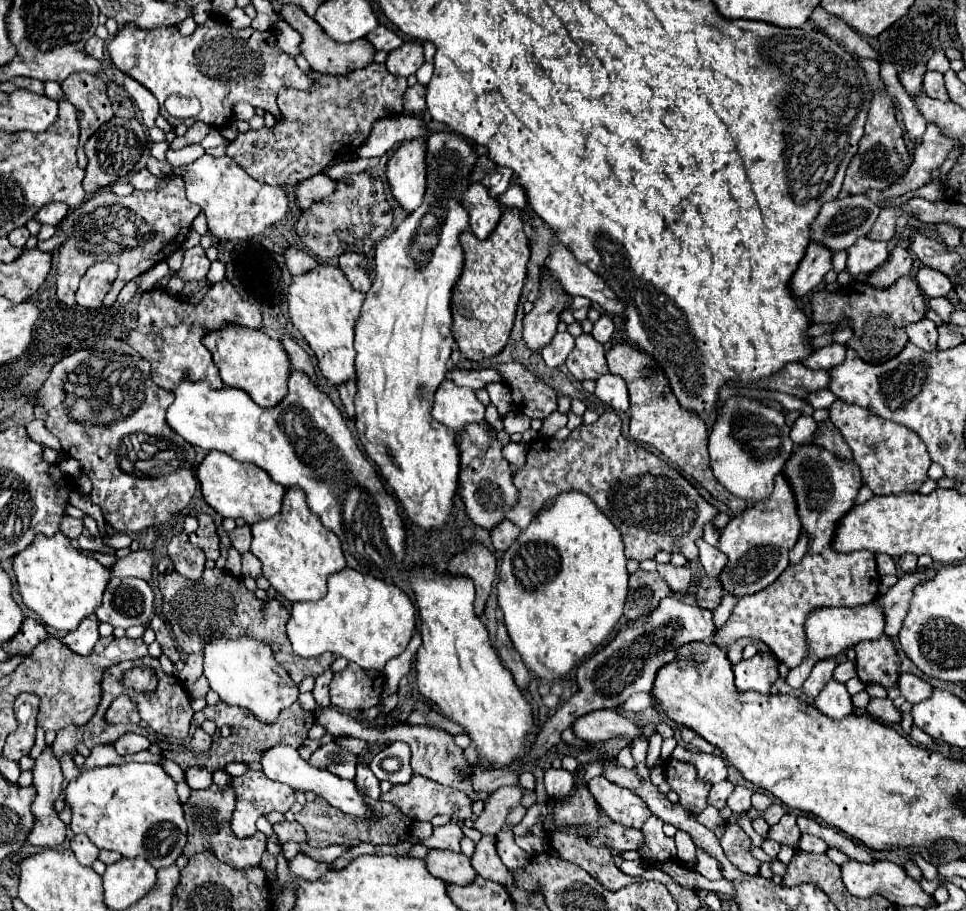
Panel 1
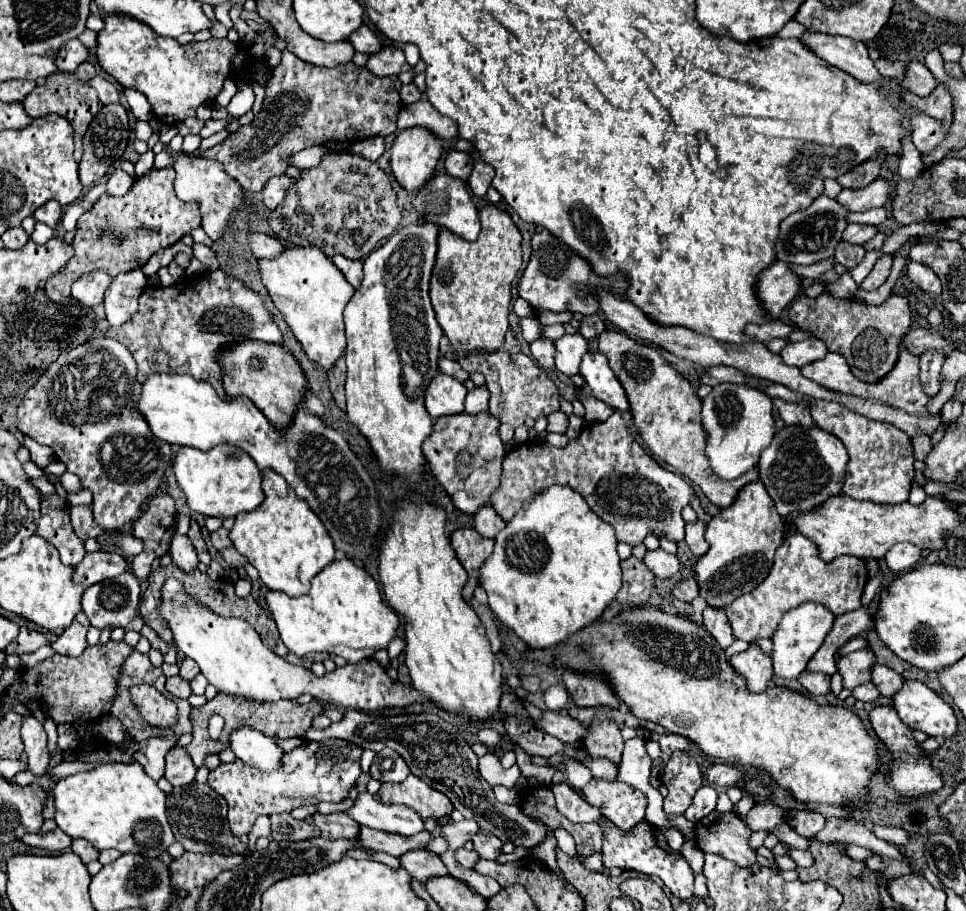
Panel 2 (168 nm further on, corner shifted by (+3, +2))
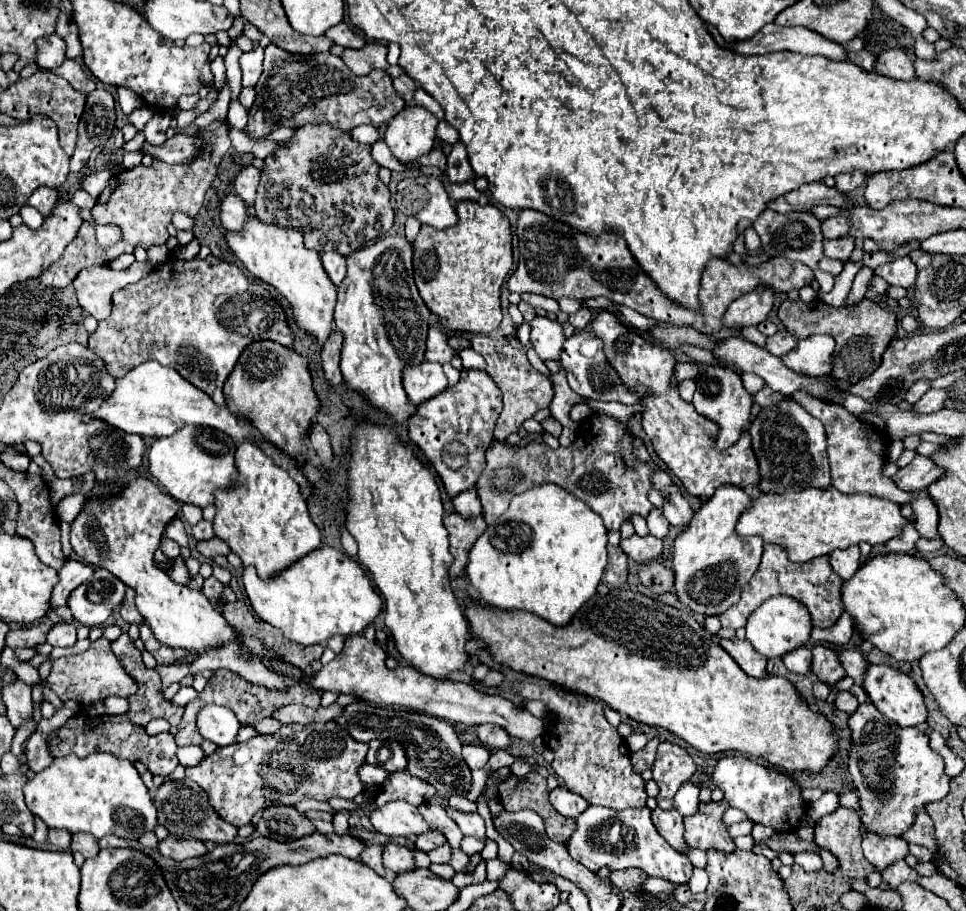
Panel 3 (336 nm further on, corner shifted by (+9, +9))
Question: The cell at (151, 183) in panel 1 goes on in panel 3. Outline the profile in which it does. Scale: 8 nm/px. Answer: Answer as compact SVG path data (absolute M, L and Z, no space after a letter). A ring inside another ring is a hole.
M106 170L96 172L96 174L88 174L88 176L84 176L84 178L80 180L80 190L88 192L92 198L98 198L98 196L102 194L102 190L108 186L110 176L112 176L112 174L108 174Z

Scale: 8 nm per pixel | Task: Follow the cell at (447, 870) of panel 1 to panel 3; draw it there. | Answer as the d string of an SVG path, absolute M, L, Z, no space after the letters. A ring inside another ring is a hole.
M386 844L382 850L382 862L386 868L394 870L396 874L400 872L408 872L414 868L414 858L412 858L412 850L398 846L398 844Z

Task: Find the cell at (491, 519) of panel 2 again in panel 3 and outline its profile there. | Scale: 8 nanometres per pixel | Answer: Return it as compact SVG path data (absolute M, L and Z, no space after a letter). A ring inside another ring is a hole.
M468 488L468 490L460 492L458 496L454 496L452 498L452 504L454 504L454 510L458 514L462 514L464 518L474 518L474 516L480 516L482 514L480 500L478 500L474 488Z

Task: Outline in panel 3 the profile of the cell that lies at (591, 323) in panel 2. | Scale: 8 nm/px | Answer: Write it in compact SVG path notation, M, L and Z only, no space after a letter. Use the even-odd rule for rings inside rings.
M580 308L578 312L574 312L574 314L570 314L568 316L568 322L576 328L576 330L584 330L588 324L590 324L590 320L592 320L592 312L588 310L588 308Z

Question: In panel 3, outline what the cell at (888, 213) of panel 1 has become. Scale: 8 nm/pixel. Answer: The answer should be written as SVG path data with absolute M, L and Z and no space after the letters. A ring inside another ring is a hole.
M836 214L826 220L822 220L822 236L824 238L840 238L848 236L848 216Z

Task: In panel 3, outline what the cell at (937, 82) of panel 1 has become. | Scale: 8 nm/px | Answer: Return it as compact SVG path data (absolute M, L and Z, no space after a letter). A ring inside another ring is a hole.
M884 50L878 54L874 72L894 78L894 80L912 80L914 78L914 66L912 60L902 50Z

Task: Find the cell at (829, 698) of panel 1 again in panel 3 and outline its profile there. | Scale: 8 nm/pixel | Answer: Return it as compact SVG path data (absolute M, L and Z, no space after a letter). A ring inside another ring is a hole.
M800 646L790 650L788 654L782 656L784 666L794 672L794 674L810 674L810 664L812 664L812 652L808 646Z

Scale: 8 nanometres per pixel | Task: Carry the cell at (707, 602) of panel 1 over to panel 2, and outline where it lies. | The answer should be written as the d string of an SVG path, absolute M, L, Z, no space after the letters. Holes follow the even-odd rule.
M686 579L686 581L678 583L678 585L672 589L672 595L674 595L676 599L680 599L680 601L690 603L690 601L694 601L694 599L700 595L698 589L700 589L700 587L698 587L698 581L696 581L696 579Z

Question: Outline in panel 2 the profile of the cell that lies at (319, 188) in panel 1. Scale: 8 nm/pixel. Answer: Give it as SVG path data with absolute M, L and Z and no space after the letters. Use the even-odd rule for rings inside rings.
M280 175L280 177L274 177L266 183L266 189L264 189L264 205L268 209L276 209L284 199L286 199L286 193L296 185L296 179L294 177L288 177L288 175Z

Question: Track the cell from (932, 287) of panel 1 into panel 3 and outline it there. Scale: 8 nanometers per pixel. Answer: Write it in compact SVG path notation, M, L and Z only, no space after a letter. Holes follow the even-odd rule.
M908 256L896 258L896 260L888 262L888 264L882 264L874 272L880 278L884 278L890 286L910 288L910 286L914 286L914 280L916 280L916 266Z

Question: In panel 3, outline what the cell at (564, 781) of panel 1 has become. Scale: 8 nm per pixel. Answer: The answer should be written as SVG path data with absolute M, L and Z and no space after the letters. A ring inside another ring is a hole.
M562 786L550 792L550 802L562 816L568 816L568 818L578 818L578 814L582 814L588 808L588 802L584 798L580 798L578 794Z

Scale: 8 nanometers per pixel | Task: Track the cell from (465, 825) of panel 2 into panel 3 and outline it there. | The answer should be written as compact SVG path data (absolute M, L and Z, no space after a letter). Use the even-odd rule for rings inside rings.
M424 834L424 836L416 838L414 848L420 850L420 852L430 852L432 848L442 846L442 844L446 844L446 838L442 834Z

